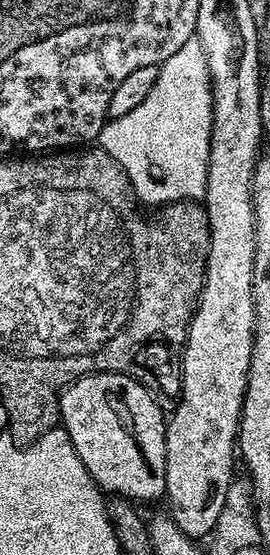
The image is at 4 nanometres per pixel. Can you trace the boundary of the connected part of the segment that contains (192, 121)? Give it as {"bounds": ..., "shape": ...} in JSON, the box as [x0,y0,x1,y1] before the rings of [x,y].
{"bounds":[98,38,212,206],"shape":[[[193,38],[178,50],[178,54],[170,54],[165,64],[159,65],[158,82],[154,82],[154,90],[142,102],[142,106],[134,106],[130,114],[122,114],[117,120],[109,119],[100,132],[98,147],[126,174],[132,183],[135,199],[141,205],[156,204],[163,206],[179,200],[200,202],[204,199],[206,190],[206,174],[208,173],[208,134],[212,123],[210,111],[210,81],[208,78],[208,63],[199,39]]]}

